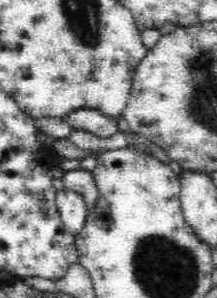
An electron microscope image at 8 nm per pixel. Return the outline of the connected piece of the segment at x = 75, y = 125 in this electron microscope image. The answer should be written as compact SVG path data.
M82 109L73 111L63 118L66 118L71 130L84 130L100 137L102 140L120 132L117 122L104 117L96 110Z

